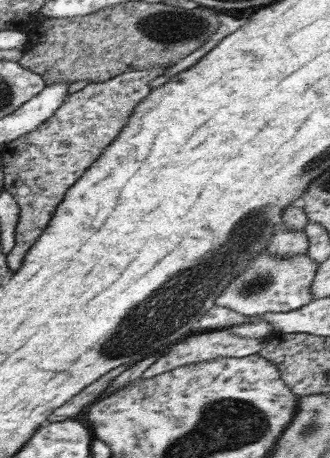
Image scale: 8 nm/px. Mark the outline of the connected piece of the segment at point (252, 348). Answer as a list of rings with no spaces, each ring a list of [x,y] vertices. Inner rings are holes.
[[[228,329],[202,331],[200,333],[190,334],[185,339],[181,339],[180,341],[171,344],[168,352],[161,354],[158,357],[158,360],[145,370],[145,372],[141,375],[141,379],[149,380],[154,376],[160,376],[166,372],[169,372],[169,370],[187,366],[188,364],[202,363],[204,361],[222,357],[238,358],[256,355],[262,350],[262,348],[266,347],[266,344],[269,343],[270,337],[272,337],[272,335],[262,338],[248,338],[238,336],[228,331]]]

